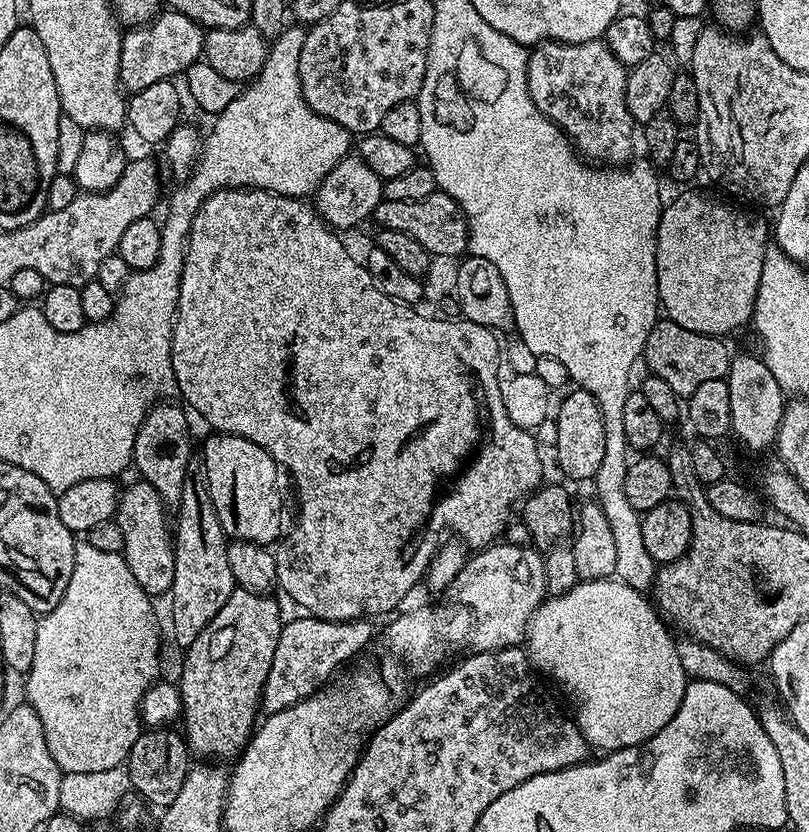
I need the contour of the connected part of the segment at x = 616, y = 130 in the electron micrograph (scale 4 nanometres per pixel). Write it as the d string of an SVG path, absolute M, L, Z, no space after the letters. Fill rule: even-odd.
M603 39L581 44L545 40L528 52L526 82L534 106L564 131L581 157L604 166L624 166L633 159L634 121L626 110L628 74L629 69L614 58Z

